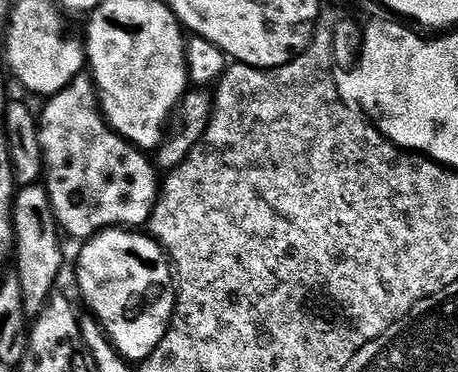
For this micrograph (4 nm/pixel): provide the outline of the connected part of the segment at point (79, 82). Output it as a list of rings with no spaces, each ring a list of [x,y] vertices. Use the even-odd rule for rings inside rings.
[[[89,76],[76,78],[41,111],[46,114],[46,129],[74,129],[74,137],[70,137],[70,141],[74,141],[74,145],[90,145],[90,153],[82,153],[82,161],[86,161],[86,177],[90,177],[90,181],[86,181],[86,189],[94,189],[94,193],[98,193],[98,201],[102,201],[102,193],[106,193],[106,201],[158,203],[160,173],[155,162],[139,146],[111,129],[103,114],[97,88]]]

